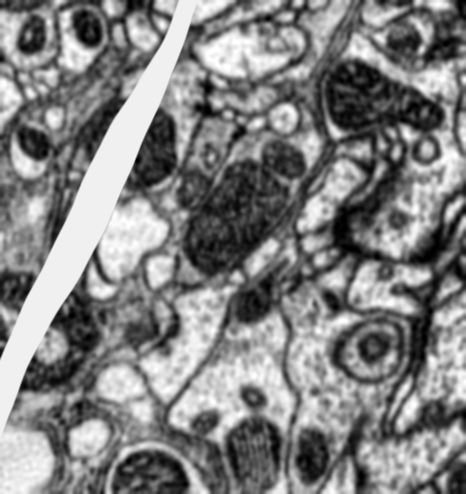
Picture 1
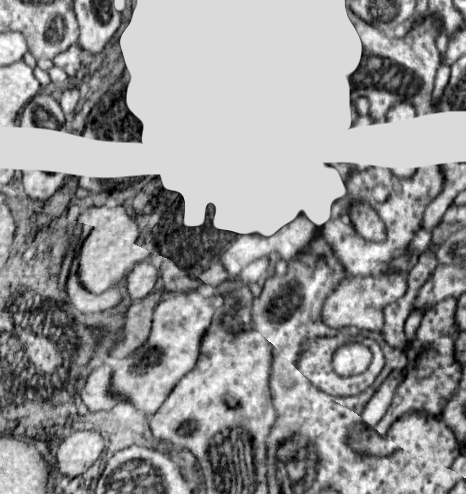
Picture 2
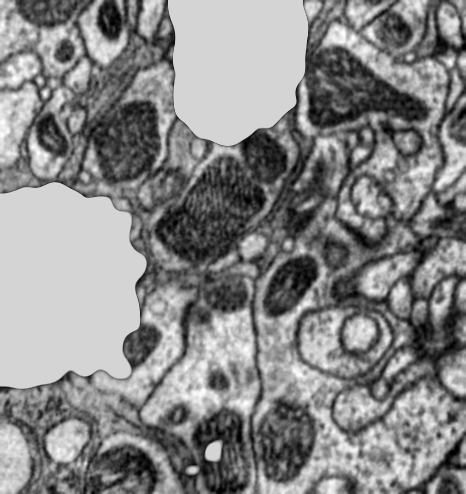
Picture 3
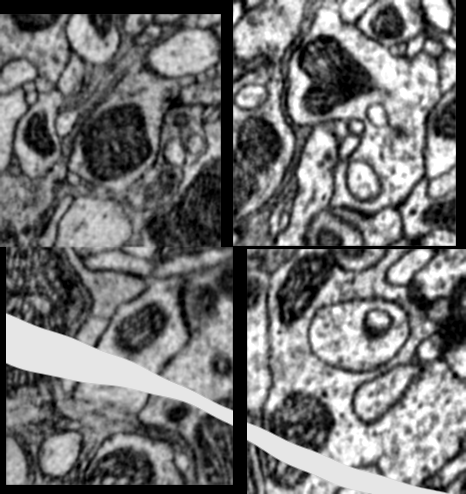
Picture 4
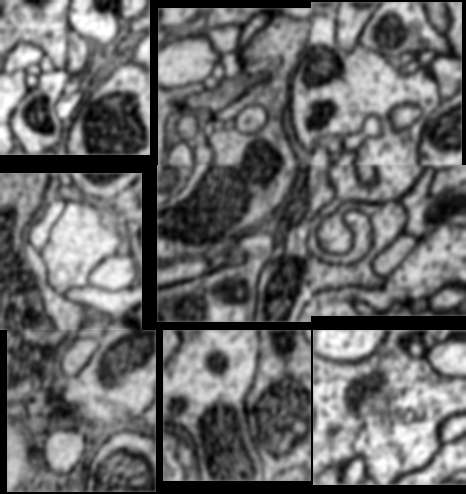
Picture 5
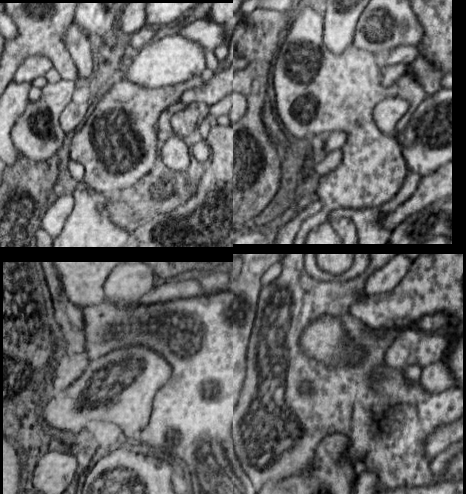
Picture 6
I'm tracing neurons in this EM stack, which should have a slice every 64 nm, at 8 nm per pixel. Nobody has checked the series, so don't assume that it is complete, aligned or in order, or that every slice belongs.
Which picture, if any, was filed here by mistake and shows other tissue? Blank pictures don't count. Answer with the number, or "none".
none

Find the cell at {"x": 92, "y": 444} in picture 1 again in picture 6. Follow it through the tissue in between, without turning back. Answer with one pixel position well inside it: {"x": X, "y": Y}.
{"x": 55, "y": 471}

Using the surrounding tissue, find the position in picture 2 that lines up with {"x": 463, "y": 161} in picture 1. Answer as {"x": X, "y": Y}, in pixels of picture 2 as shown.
{"x": 440, "y": 176}

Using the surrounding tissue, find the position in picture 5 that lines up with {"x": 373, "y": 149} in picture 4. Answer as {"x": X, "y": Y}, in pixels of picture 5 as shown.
{"x": 374, "y": 161}

